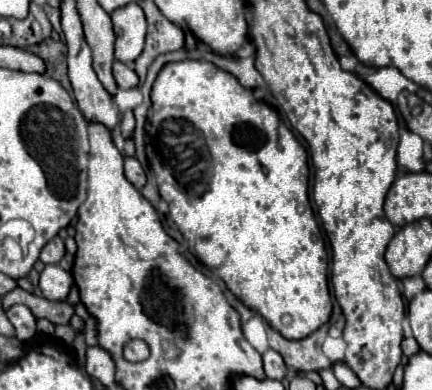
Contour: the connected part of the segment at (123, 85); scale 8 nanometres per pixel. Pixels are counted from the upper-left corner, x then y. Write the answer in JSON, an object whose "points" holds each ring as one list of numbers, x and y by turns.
{"points":[[114,61,114,79,116,79,116,83,118,83,120,89,130,89,130,87,138,85,136,71,130,69,128,65,120,63,120,61]]}

